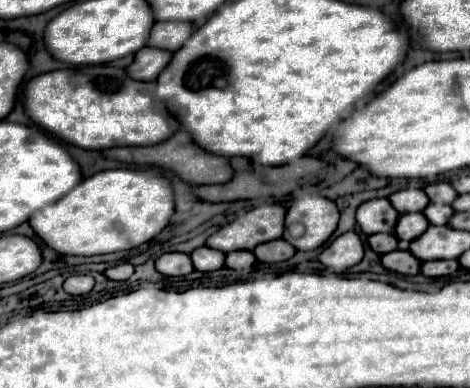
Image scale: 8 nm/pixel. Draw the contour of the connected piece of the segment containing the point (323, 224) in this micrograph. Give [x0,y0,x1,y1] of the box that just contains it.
[283,196,339,250]

